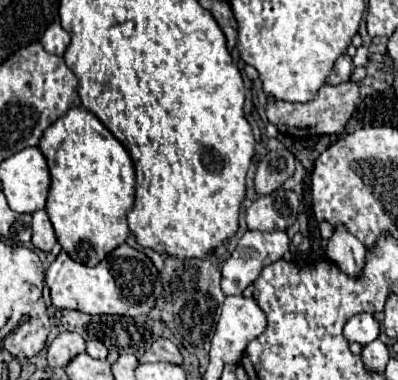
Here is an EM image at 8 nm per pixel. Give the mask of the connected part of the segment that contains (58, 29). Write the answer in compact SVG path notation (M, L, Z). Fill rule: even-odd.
M53 22L53 24L45 30L45 34L43 34L43 38L41 38L41 44L43 44L43 48L45 48L49 54L63 56L65 48L69 46L69 32L63 30L63 26L61 26L59 22Z

